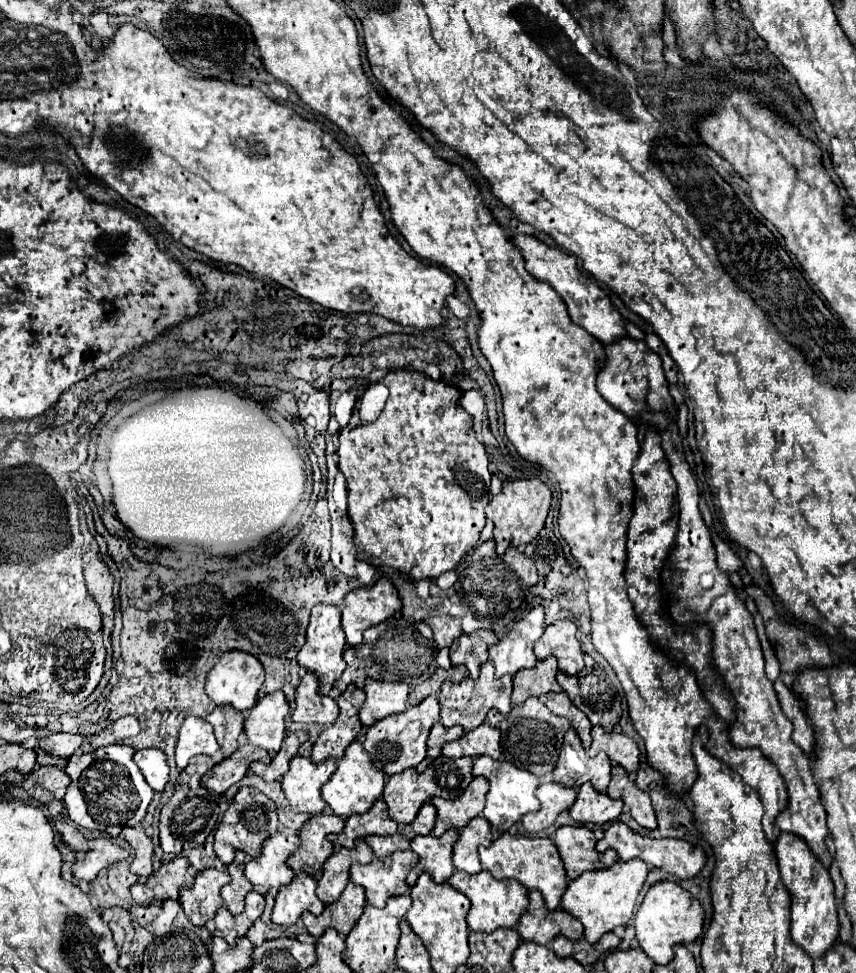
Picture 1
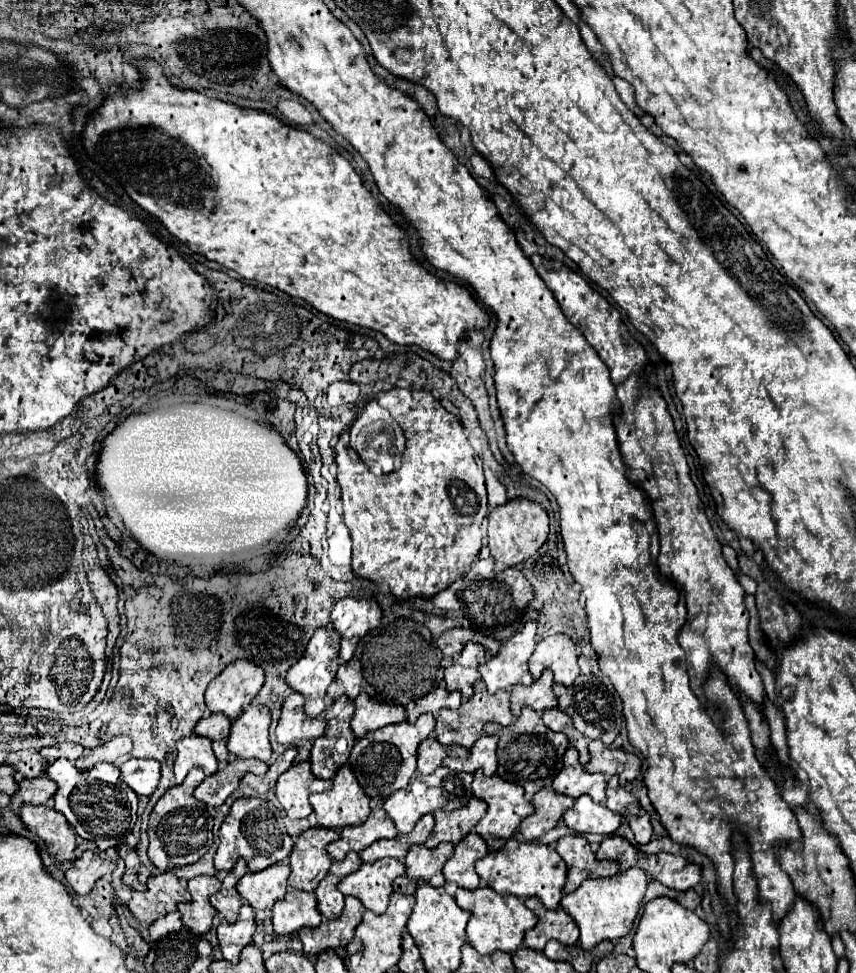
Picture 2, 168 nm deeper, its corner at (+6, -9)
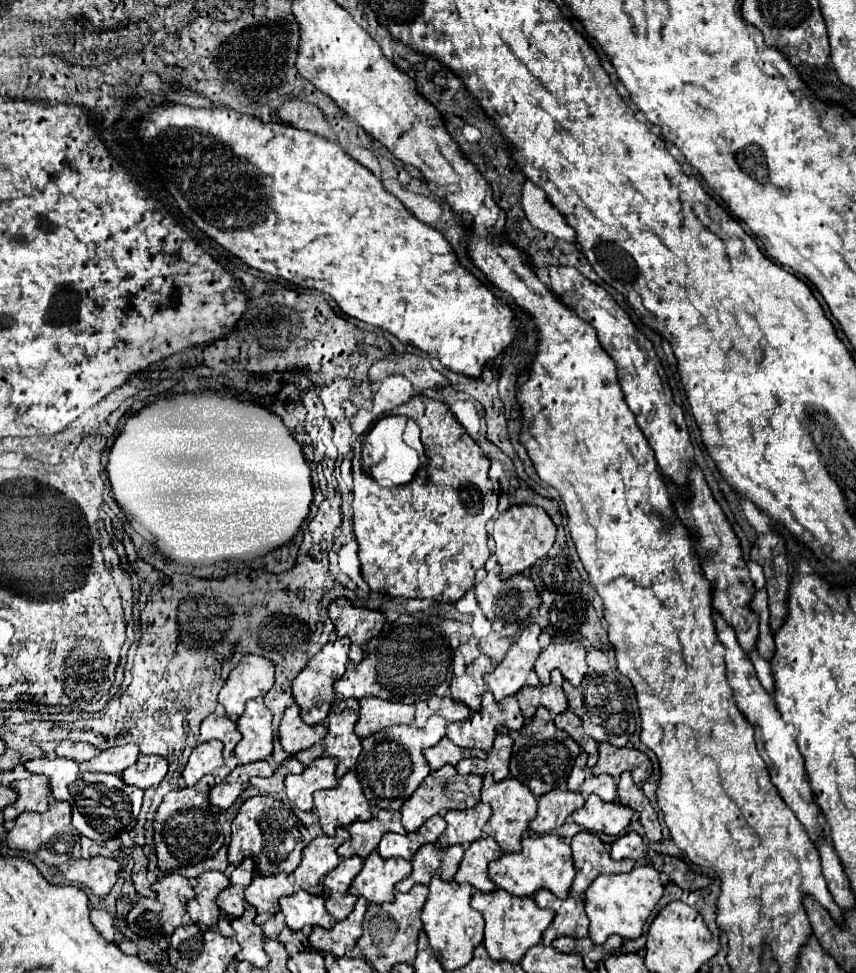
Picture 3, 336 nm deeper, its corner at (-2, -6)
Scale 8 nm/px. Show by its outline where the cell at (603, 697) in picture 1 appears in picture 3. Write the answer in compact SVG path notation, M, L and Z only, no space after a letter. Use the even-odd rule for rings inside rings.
M610 658L610 668L604 674L588 672L580 686L572 686L570 682L564 682L564 694L568 698L568 708L580 716L584 724L584 732L592 736L596 742L626 746L630 742L630 736L640 728L640 712L636 700L632 698L634 696L632 682L618 672L614 658Z

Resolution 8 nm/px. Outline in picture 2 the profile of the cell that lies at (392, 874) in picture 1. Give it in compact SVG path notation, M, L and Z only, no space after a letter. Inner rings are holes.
M380 859L376 863L362 863L356 873L344 877L338 883L338 889L344 895L352 895L352 897L360 899L366 909L382 915L386 911L386 907L388 907L388 899L390 899L390 893L392 893L392 881L396 877L400 877L402 873L404 873L404 863L400 863L398 859Z

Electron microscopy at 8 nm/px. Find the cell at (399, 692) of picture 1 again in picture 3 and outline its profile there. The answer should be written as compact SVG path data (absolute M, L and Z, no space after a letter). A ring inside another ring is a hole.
M366 696L360 700L356 734L360 738L366 738L368 734L376 734L388 726L412 724L412 722L414 722L414 706Z

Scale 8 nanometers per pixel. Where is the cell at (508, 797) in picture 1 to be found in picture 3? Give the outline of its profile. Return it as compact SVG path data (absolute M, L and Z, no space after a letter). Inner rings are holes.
M486 774L482 786L482 802L492 806L492 816L484 826L484 834L494 838L498 846L504 848L504 852L518 852L522 834L526 832L530 820L536 816L536 798L534 794L530 794L530 788L516 778L504 778L496 782L490 774Z

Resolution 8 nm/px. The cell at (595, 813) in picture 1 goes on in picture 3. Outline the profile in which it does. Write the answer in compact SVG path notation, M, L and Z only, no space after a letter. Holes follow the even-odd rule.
M590 794L582 808L572 814L572 820L594 834L620 836L630 824L634 810L618 802L604 802L598 796Z

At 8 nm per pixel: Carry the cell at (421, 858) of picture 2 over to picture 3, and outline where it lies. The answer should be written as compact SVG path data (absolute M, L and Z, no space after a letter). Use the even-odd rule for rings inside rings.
M424 844L412 858L412 874L410 878L398 882L400 892L408 892L414 884L428 884L432 876L440 876L442 880L452 880L458 864L464 856L464 848L454 844L450 848L442 848L438 844Z

